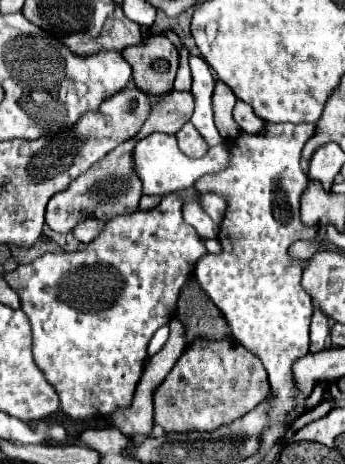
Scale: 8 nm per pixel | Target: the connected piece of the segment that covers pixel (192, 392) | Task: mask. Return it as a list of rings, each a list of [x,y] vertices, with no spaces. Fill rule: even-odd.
[[[197,340],[181,354],[169,376],[155,390],[155,424],[159,424],[165,432],[189,432],[189,430],[209,432],[241,418],[243,414],[253,410],[261,400],[265,400],[267,394],[269,394],[267,372],[255,354],[247,352],[235,340],[223,340],[223,342]]]

